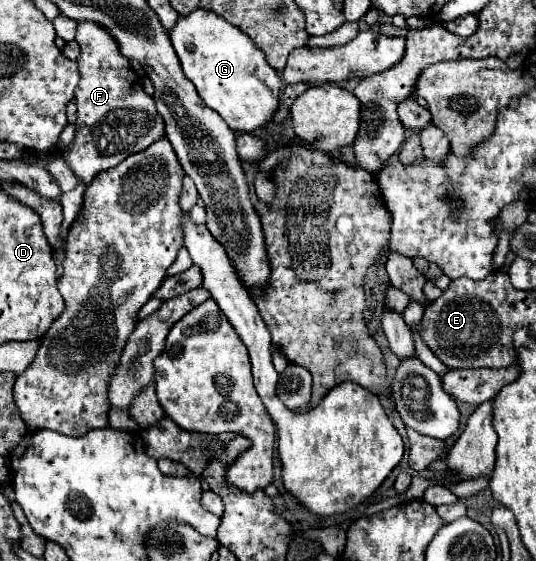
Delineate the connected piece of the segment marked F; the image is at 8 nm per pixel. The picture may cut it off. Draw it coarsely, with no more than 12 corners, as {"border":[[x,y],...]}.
{"border":[[78,23],[74,141],[82,183],[166,135],[118,45]]}

